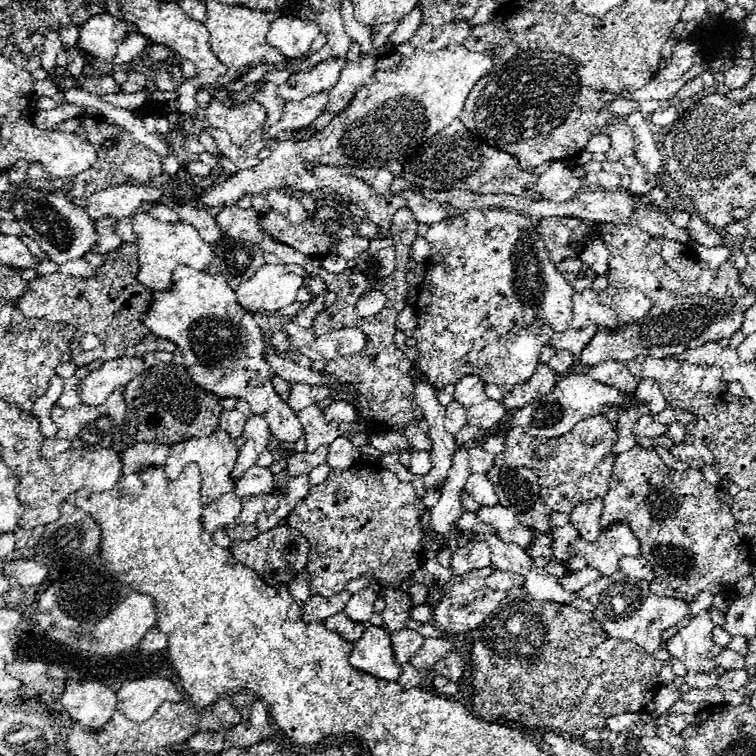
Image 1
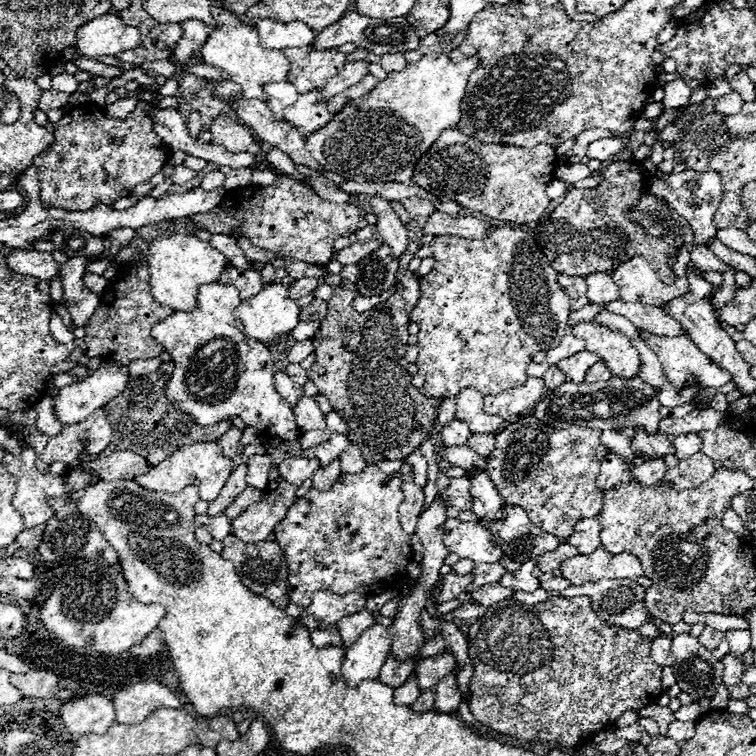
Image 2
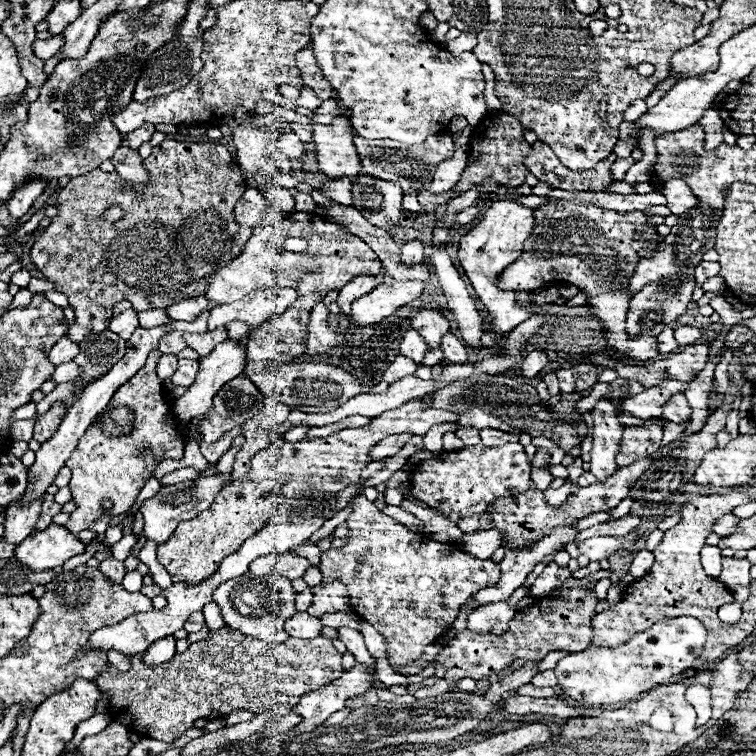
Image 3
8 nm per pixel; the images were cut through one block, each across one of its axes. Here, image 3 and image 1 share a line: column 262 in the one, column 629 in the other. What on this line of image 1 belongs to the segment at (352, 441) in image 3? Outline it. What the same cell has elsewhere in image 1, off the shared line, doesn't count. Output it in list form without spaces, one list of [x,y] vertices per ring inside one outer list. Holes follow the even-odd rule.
[[[636,444],[616,456],[600,524],[628,522],[630,530],[640,538],[642,558],[658,568],[658,574],[672,574],[658,576],[650,590],[660,596],[692,602],[702,590],[708,590],[712,596],[730,594],[738,578],[750,576],[750,552],[736,550],[742,538],[736,532],[738,522],[730,508],[732,496],[708,484],[698,470],[688,476],[686,472],[676,472],[662,462],[656,450],[644,450]]]

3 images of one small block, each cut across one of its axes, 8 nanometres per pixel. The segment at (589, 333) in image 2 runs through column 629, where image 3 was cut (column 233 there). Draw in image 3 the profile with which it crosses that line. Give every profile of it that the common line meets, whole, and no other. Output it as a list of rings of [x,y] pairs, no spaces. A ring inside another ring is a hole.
[[[228,338],[226,342],[220,342],[206,358],[200,360],[200,368],[198,368],[198,376],[196,376],[194,384],[174,404],[174,412],[180,420],[192,420],[196,416],[204,416],[210,410],[212,398],[218,392],[218,388],[222,388],[226,382],[230,382],[232,378],[242,374],[242,370],[246,366],[246,342],[248,342],[248,338],[244,338],[240,342]]]

